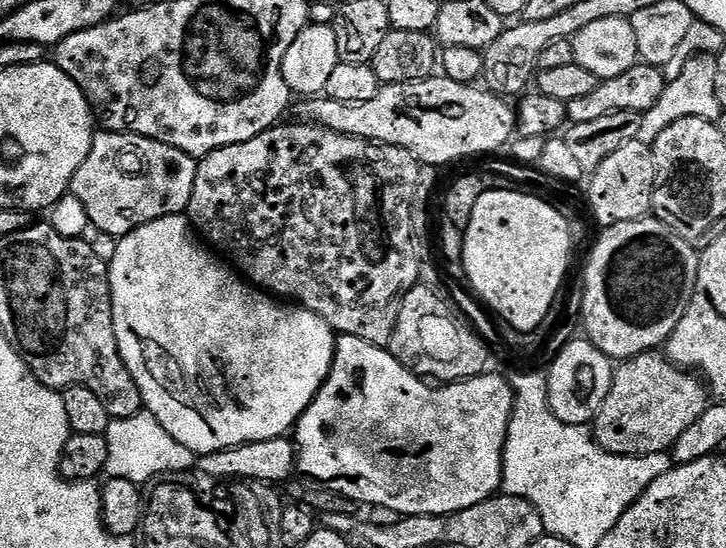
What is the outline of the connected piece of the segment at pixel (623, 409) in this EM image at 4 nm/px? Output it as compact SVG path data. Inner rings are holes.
M653 350L623 361L612 373L610 394L594 421L596 443L610 454L645 456L668 452L683 432L708 409L710 392L699 375Z

